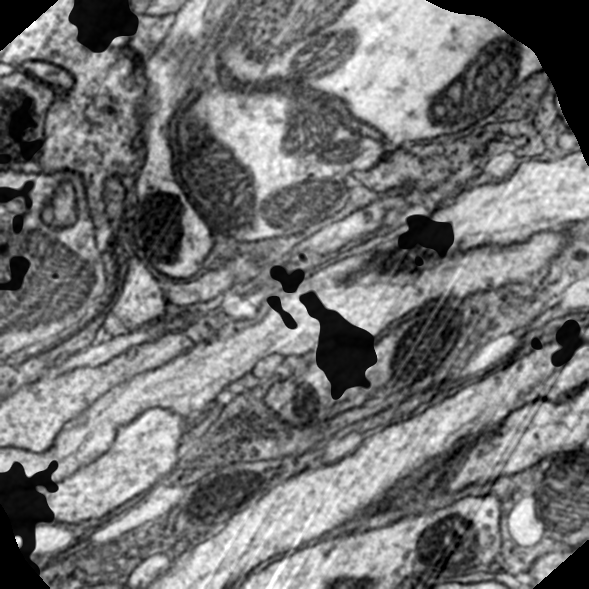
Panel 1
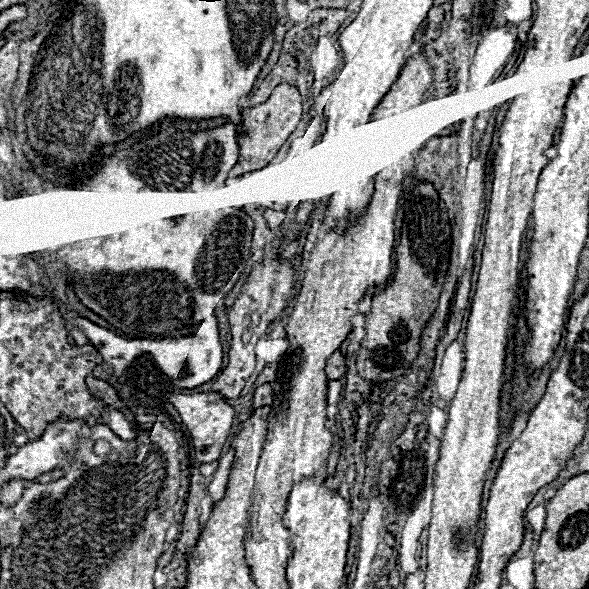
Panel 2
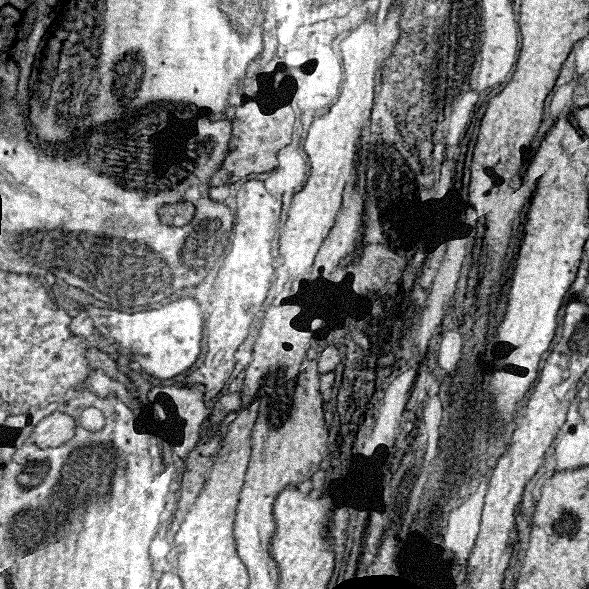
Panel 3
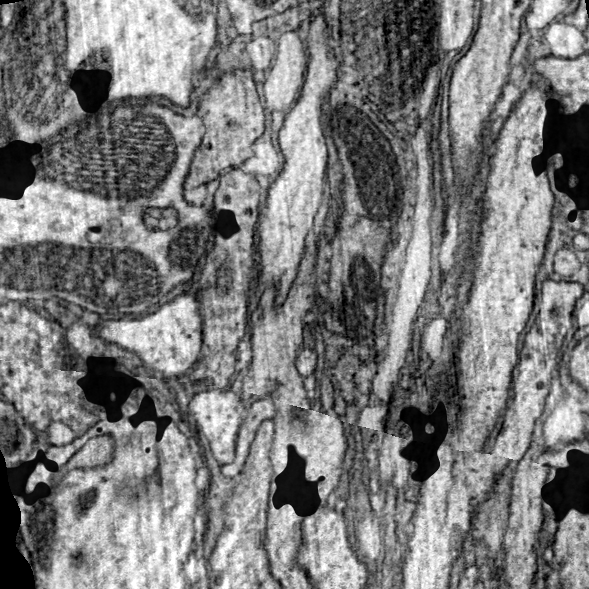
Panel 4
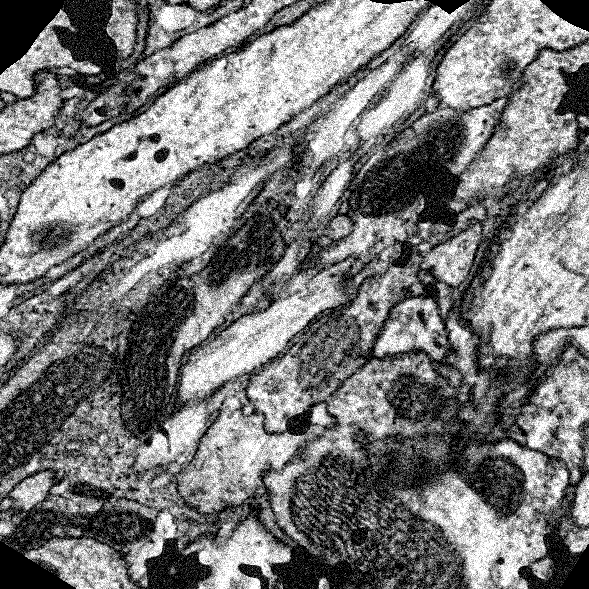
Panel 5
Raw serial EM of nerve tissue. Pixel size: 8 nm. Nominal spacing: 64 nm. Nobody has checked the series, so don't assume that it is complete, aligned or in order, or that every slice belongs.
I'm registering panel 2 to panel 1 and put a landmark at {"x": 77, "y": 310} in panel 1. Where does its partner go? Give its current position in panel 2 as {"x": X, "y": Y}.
{"x": 174, "y": 475}

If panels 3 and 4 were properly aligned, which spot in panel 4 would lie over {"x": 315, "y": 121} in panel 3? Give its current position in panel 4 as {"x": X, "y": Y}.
{"x": 287, "y": 108}

